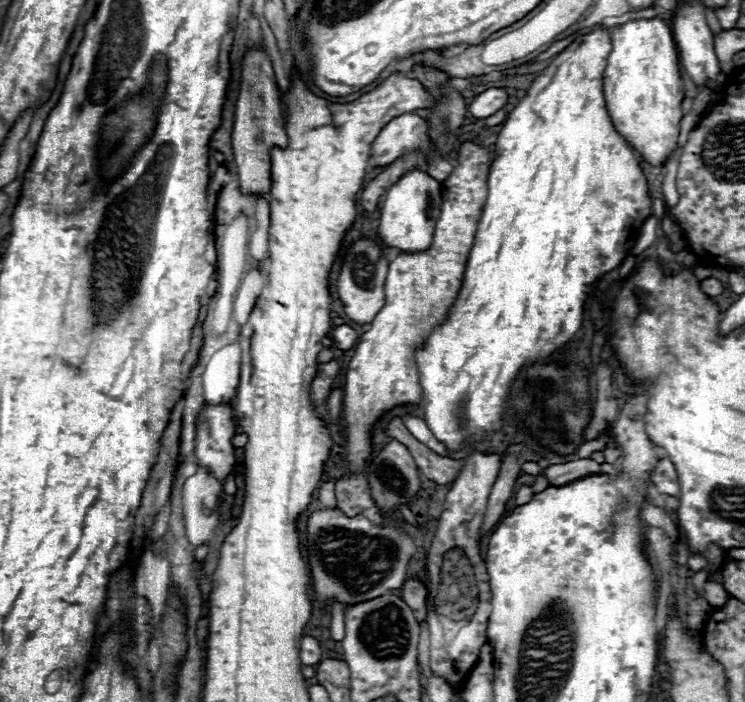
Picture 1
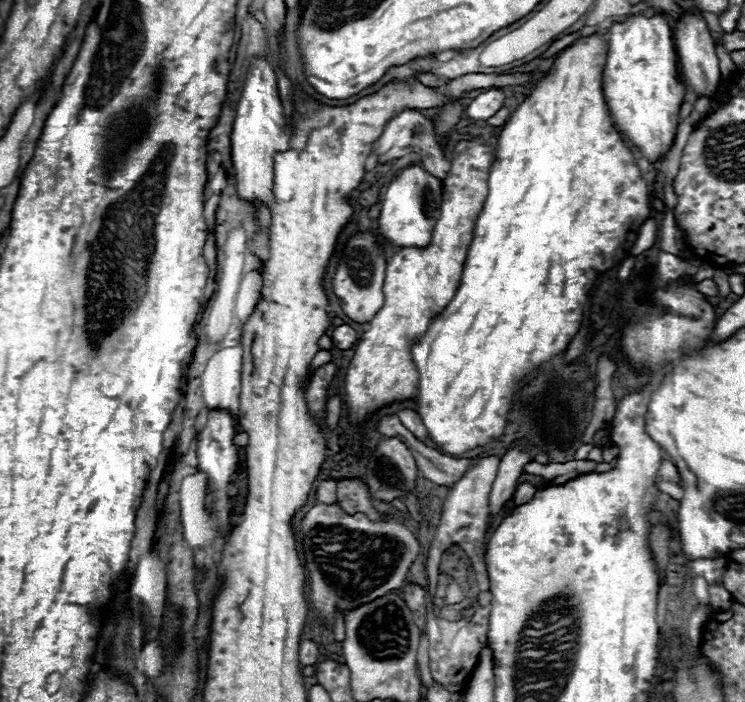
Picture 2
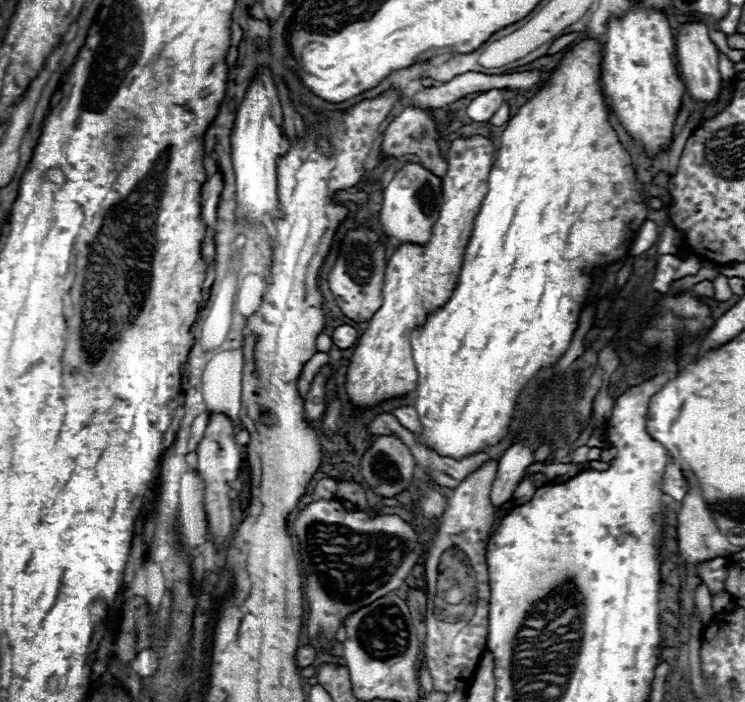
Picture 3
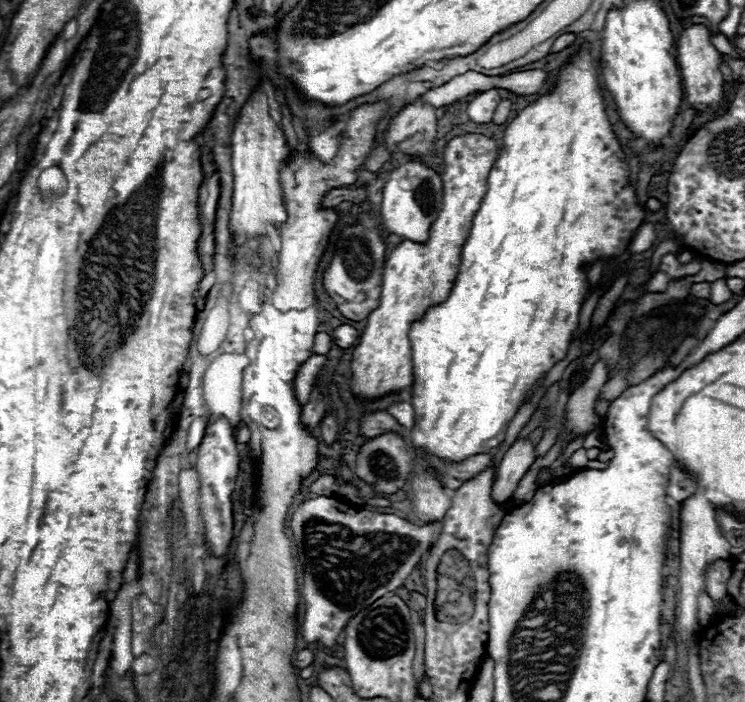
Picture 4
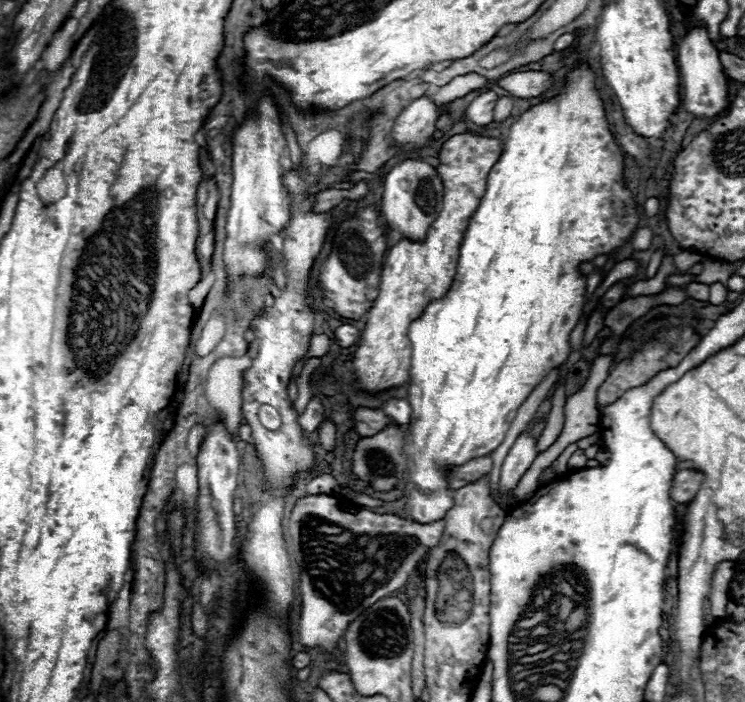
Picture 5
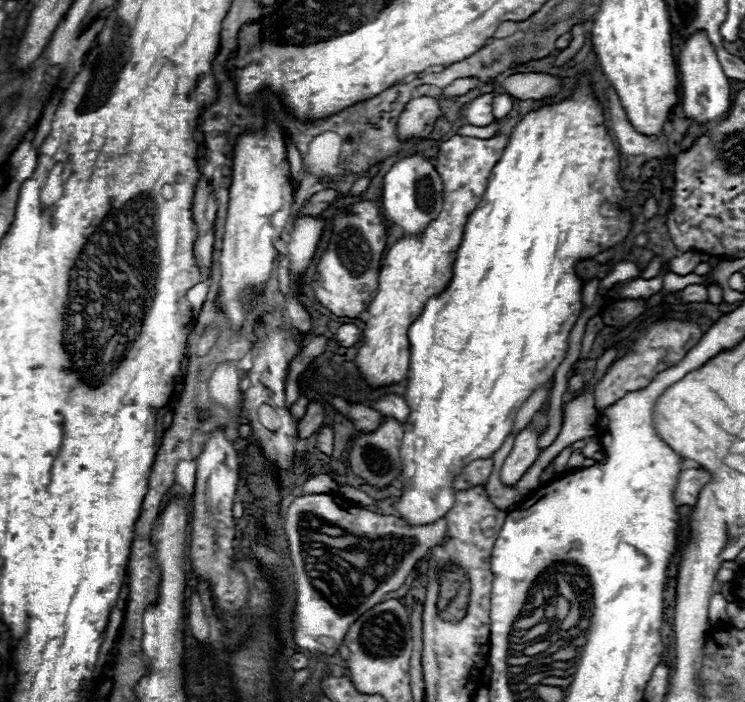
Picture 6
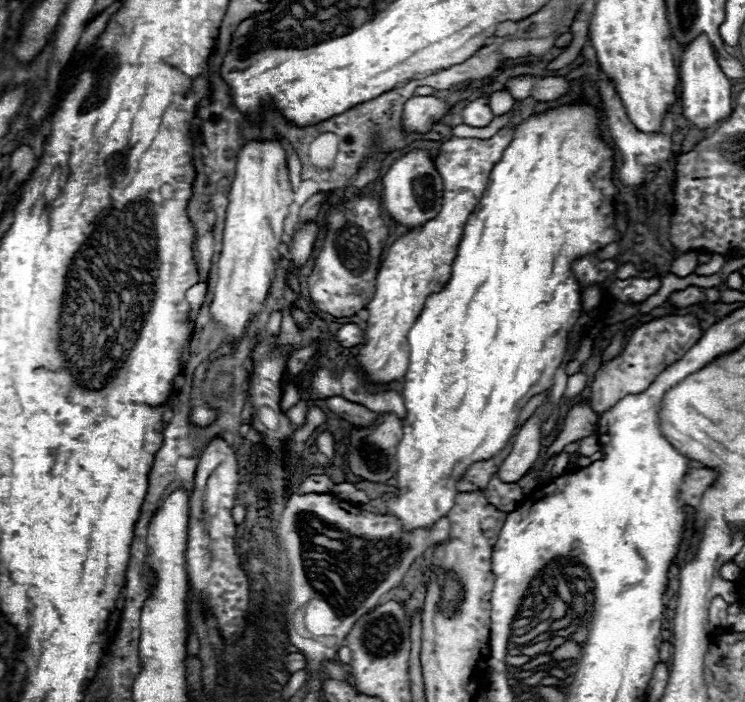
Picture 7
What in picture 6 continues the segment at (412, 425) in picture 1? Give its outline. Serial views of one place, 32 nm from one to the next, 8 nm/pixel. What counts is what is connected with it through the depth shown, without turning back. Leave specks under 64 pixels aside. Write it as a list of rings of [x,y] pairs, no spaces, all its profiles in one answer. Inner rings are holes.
[[[386,394],[386,396],[378,398],[376,402],[378,402],[376,406],[372,406],[372,402],[370,402],[370,408],[378,410],[378,412],[382,412],[382,414],[386,414],[386,416],[394,416],[394,418],[398,418],[400,422],[406,422],[406,418],[408,418],[408,408],[406,408],[406,402],[404,402],[402,396]]]

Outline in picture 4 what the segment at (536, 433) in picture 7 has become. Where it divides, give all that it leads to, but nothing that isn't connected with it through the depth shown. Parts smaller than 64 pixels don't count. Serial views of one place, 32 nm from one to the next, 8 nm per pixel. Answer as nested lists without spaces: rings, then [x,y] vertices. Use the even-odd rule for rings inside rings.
[[[520,438],[512,444],[512,448],[506,452],[506,456],[500,464],[498,480],[494,482],[494,488],[492,488],[492,500],[496,504],[502,504],[504,500],[508,500],[512,496],[514,488],[518,486],[522,476],[532,466],[534,458],[536,458],[534,444],[528,438]]]

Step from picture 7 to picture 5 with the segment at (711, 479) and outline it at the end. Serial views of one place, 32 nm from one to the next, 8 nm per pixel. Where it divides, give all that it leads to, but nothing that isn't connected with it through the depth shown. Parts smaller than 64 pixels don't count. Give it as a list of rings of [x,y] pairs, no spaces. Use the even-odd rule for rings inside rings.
[[[680,470],[676,472],[674,478],[674,486],[672,486],[672,500],[678,504],[688,504],[694,500],[696,492],[700,490],[700,484],[704,482],[704,474],[696,472],[696,470]]]

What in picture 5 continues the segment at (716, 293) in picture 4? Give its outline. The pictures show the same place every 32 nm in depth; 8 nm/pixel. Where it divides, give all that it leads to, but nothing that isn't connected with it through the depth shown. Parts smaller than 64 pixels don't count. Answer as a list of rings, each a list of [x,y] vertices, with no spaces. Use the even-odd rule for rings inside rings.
[[[720,282],[710,285],[709,301],[714,305],[719,305],[726,301],[727,288]]]

